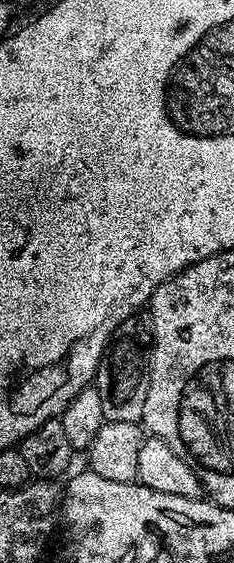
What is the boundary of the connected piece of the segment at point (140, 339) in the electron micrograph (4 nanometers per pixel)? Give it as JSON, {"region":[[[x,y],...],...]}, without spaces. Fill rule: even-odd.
{"region":[[[138,315],[130,316],[111,336],[106,350],[95,371],[93,386],[101,394],[104,421],[133,422],[139,424],[145,410],[145,394],[149,390],[149,362],[151,361],[151,329],[139,321]]]}

